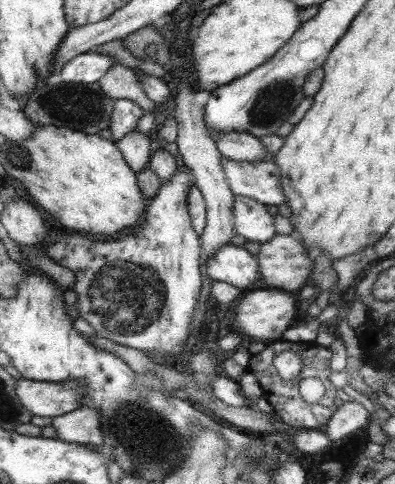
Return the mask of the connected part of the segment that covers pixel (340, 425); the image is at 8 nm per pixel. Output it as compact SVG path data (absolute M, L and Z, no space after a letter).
M343 402L328 419L322 432L328 440L339 440L342 436L354 433L358 428L367 426L369 413L357 402Z

